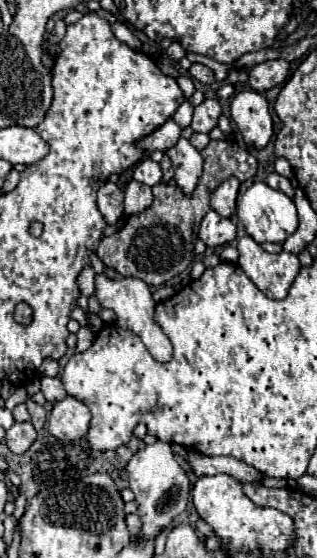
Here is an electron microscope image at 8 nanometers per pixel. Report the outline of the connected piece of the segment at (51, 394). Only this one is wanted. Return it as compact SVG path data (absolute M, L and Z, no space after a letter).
M42 376L42 394L48 402L58 402L58 400L66 398L66 390L64 390L58 376L54 376L54 378Z

